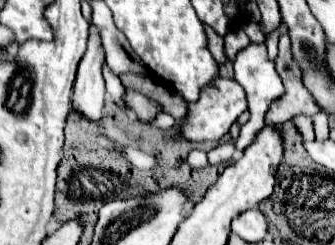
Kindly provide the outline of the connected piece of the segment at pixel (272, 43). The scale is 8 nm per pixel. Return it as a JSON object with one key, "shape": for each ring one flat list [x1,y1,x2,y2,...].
{"shape":[[282,23,282,25,279,27,279,30,276,30,275,32,271,33,269,36,266,37,266,46,268,50,268,56,271,60,275,60,278,55,278,41,279,41,279,35,282,31,286,30,287,27,285,24]]}

